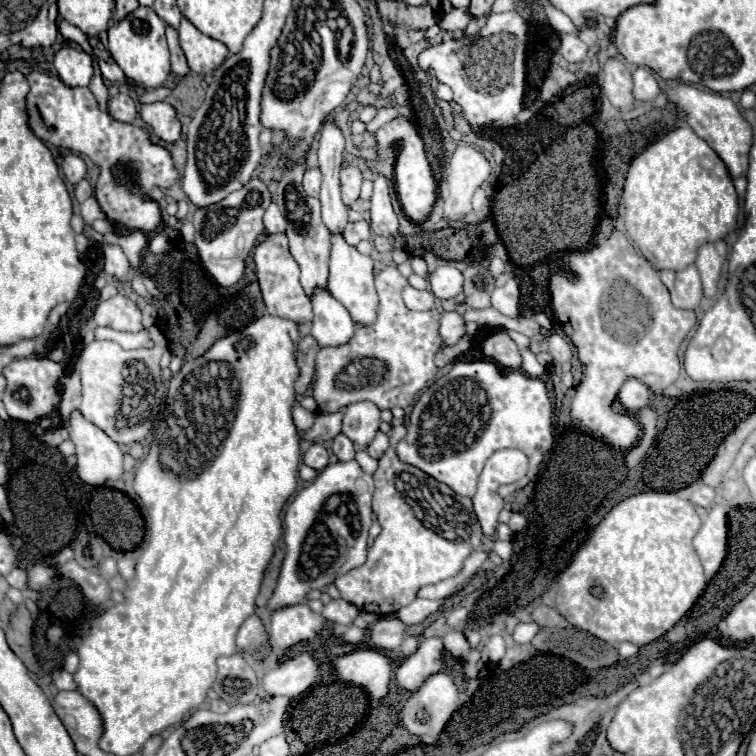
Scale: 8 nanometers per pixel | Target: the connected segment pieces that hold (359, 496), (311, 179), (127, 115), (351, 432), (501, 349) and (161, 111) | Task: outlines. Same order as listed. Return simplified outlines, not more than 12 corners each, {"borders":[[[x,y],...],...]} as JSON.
{"borders":[[[329,464],[293,498],[271,610],[365,562],[373,478]],[[307,168],[303,190],[307,196],[319,196],[321,172]],[[123,92],[109,98],[115,120],[133,122],[139,116],[135,100]],[[371,402],[345,408],[343,434],[367,448],[379,432],[379,408]],[[505,332],[483,342],[483,354],[505,368],[521,368],[521,352]],[[141,104],[141,116],[161,140],[181,138],[171,104]]]}

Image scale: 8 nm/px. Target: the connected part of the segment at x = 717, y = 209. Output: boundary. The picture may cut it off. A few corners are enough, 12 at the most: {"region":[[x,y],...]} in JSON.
{"region":[[689,126],[631,162],[625,228],[655,270],[733,232],[733,180]]}

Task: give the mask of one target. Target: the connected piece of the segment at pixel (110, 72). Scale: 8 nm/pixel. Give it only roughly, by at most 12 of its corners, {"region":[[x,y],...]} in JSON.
{"region":[[97,58],[105,80],[125,80],[121,68],[115,62],[109,64]]}

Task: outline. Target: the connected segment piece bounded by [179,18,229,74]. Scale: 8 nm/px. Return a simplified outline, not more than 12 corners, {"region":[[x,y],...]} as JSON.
{"region":[[187,18],[179,42],[189,68],[213,72],[229,54],[223,42],[201,34]]}

